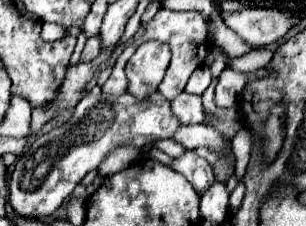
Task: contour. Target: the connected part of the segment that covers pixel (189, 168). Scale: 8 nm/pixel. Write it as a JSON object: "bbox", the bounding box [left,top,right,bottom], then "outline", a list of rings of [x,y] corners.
{"bbox":[168,150,214,194],"outline":[[[186,150],[182,156],[174,158],[168,166],[180,172],[192,184],[196,194],[204,194],[214,182],[212,166],[204,158],[200,158],[194,150]]]}

